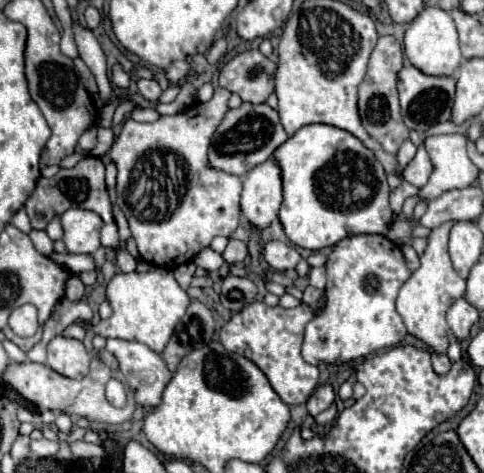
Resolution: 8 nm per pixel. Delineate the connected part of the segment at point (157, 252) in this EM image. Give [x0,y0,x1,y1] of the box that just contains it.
[111,88,241,268]

